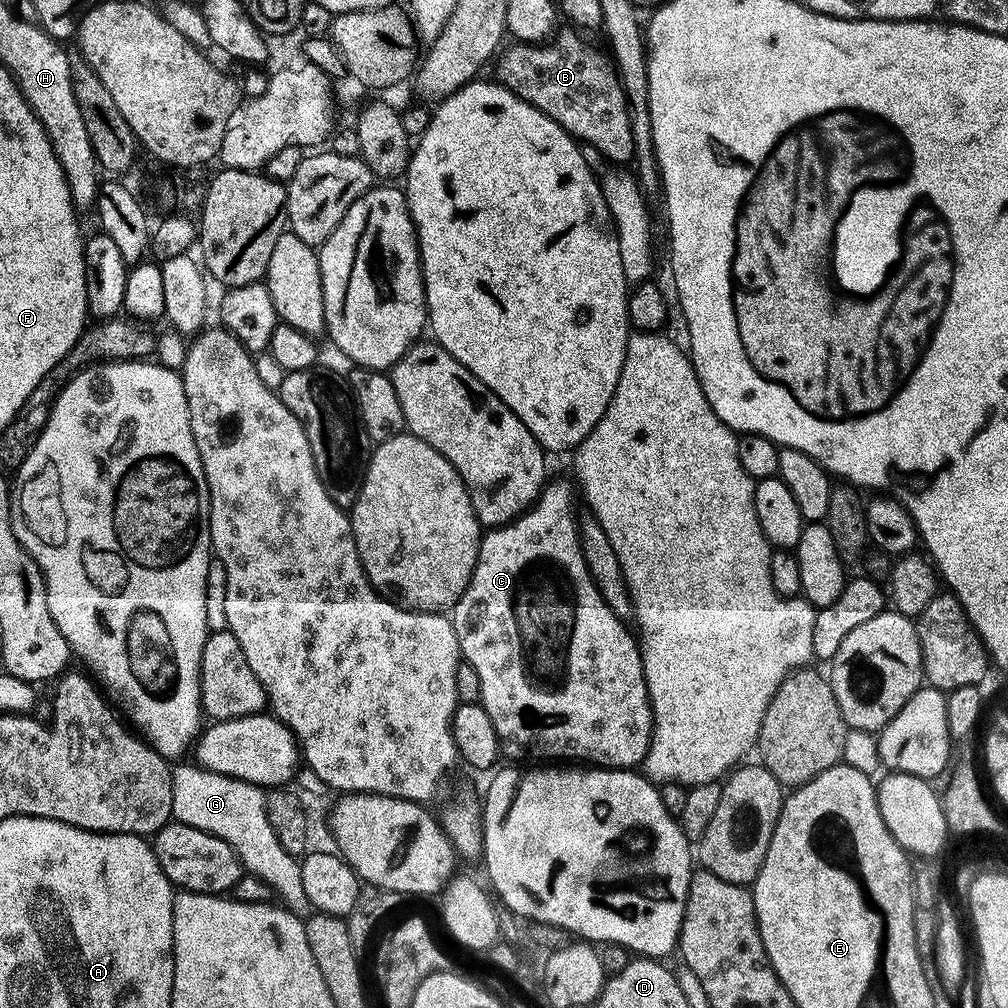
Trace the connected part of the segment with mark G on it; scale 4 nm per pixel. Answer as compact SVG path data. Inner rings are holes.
M192 762L179 764L175 765L172 773L172 785L174 786L172 820L177 824L201 828L204 832L222 838L222 842L229 844L234 850L234 854L238 854L241 864L244 865L245 873L262 878L262 882L269 884L278 900L280 896L279 903L283 907L301 918L311 916L314 909L310 898L306 898L306 889L302 887L300 860L291 856L286 850L282 850L282 842L278 842L278 834L274 834L274 826L270 826L265 789L261 788L259 784L251 784L233 776L223 776L217 772L211 772Z

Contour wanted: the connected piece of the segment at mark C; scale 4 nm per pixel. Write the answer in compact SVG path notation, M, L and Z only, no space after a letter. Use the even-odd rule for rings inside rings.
M564 480L545 483L543 492L535 504L516 520L503 524L500 528L485 531L480 538L480 549L476 565L472 571L466 590L460 595L459 602L451 609L450 619L462 660L469 663L478 674L481 683L480 705L490 714L490 722L494 722L494 730L498 732L500 750L505 757L529 756L532 762L579 762L584 766L598 768L635 769L643 765L648 747L652 741L652 703L648 697L648 687L644 677L644 663L640 657L640 645L637 637L628 633L629 625L619 620L606 606L594 578L584 561L580 549L580 526L578 511L572 505L573 485Z

